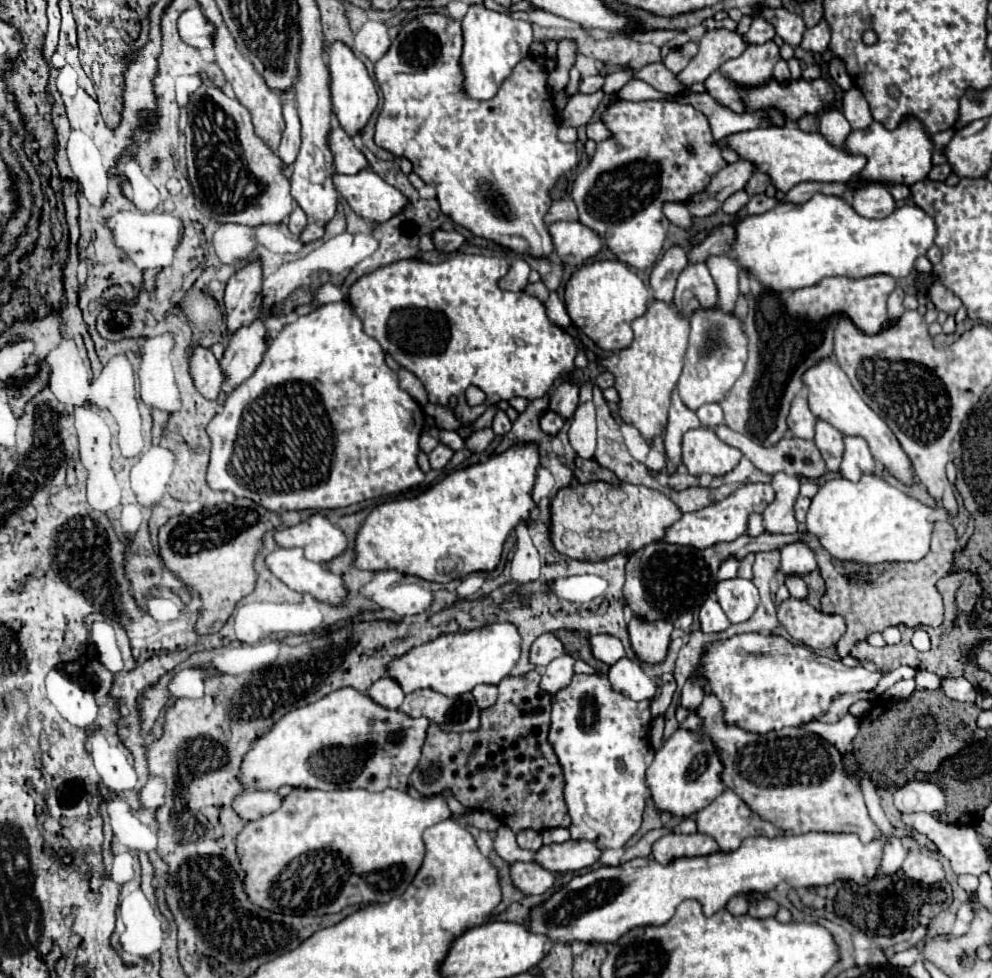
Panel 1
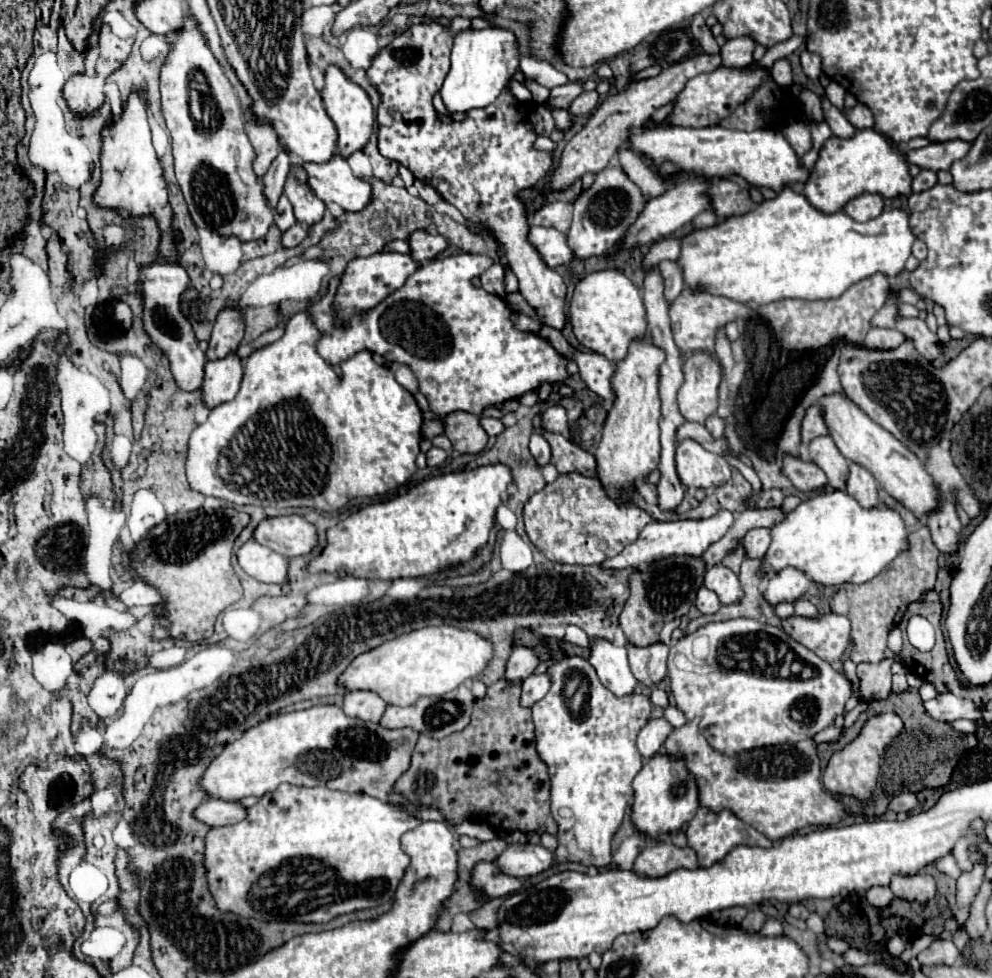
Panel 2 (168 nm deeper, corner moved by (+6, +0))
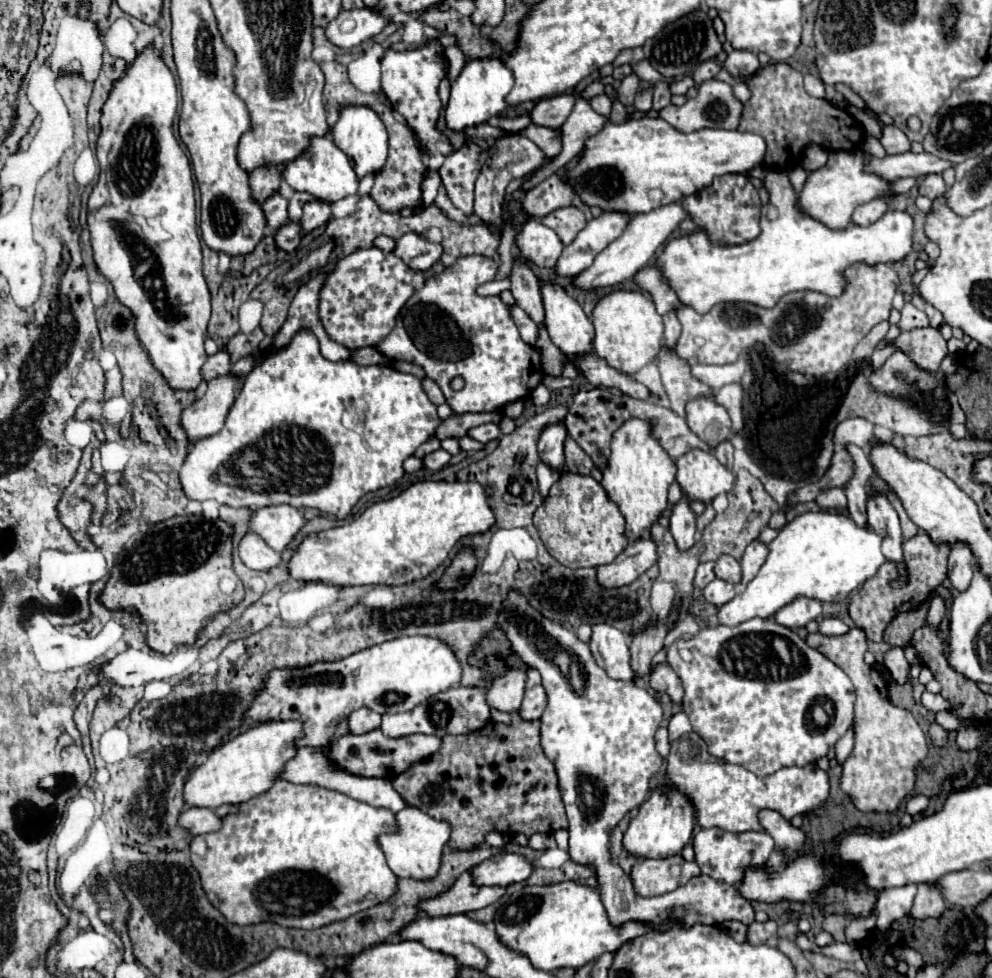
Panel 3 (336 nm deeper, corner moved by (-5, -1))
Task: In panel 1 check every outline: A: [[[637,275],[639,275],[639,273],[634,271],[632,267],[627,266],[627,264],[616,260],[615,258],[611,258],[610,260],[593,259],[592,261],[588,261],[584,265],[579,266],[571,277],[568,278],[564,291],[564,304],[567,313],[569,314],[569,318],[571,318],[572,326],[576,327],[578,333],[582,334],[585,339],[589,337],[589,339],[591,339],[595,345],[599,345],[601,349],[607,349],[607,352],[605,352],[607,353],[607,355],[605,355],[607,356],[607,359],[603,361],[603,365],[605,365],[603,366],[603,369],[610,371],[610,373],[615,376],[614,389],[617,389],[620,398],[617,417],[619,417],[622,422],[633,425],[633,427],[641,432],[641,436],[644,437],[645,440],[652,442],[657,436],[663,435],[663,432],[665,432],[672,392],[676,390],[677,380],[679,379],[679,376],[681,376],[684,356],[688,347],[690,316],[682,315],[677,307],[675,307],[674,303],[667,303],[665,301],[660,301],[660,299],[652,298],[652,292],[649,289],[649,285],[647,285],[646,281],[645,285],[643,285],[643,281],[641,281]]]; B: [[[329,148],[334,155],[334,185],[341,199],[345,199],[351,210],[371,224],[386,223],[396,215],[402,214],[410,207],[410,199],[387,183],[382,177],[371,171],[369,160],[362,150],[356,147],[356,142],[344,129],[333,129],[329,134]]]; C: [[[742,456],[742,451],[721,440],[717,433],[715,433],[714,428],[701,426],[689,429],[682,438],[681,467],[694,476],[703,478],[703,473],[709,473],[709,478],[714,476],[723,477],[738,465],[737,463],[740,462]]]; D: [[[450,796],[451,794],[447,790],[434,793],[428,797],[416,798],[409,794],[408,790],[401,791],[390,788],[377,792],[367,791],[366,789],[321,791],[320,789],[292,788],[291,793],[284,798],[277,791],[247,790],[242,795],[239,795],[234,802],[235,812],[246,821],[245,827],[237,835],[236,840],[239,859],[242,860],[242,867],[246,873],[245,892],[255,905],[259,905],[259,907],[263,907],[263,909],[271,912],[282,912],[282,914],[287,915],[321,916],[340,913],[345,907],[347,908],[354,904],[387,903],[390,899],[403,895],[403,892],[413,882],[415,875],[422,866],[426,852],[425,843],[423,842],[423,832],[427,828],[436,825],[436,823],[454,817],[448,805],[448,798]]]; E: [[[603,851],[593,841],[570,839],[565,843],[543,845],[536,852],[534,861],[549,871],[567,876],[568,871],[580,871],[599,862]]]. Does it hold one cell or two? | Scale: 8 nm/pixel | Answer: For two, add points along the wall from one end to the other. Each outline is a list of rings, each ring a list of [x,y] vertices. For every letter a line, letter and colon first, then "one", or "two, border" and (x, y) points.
A: two, border (652, 298), (646, 310), (630, 323), (633, 334), (631, 342), (624, 348), (607, 354)
B: two, border (369, 168), (354, 174), (335, 172)
C: one
D: two, border (284, 798), (277, 809), (246, 822)
E: one

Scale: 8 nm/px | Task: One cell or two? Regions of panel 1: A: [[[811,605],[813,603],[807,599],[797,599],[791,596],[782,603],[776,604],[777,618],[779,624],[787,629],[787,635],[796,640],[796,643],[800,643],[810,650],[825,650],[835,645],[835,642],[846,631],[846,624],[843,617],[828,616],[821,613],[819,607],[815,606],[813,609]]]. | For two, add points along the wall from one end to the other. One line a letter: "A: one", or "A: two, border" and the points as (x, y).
A: one

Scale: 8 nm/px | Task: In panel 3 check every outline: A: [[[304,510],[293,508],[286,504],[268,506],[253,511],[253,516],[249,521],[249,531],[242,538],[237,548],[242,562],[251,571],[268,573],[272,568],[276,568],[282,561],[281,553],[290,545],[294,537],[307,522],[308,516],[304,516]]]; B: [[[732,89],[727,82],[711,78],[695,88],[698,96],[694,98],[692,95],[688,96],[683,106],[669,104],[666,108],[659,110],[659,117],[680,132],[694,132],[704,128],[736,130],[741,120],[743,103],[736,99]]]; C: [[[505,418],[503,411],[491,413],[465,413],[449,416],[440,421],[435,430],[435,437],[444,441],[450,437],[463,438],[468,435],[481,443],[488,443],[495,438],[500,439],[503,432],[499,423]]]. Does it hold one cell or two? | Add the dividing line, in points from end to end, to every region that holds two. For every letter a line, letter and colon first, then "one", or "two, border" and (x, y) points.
A: two, border (249, 530), (253, 531), (269, 546), (281, 552)
B: one
C: two, border (498, 423), (496, 421), (481, 423), (473, 427), (467, 434)

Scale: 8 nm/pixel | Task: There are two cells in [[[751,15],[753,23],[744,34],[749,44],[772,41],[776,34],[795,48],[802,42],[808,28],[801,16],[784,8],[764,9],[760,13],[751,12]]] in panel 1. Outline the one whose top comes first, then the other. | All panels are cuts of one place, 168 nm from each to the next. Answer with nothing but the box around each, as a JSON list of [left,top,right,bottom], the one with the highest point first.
[[751,8,808,48],[744,16,776,44]]

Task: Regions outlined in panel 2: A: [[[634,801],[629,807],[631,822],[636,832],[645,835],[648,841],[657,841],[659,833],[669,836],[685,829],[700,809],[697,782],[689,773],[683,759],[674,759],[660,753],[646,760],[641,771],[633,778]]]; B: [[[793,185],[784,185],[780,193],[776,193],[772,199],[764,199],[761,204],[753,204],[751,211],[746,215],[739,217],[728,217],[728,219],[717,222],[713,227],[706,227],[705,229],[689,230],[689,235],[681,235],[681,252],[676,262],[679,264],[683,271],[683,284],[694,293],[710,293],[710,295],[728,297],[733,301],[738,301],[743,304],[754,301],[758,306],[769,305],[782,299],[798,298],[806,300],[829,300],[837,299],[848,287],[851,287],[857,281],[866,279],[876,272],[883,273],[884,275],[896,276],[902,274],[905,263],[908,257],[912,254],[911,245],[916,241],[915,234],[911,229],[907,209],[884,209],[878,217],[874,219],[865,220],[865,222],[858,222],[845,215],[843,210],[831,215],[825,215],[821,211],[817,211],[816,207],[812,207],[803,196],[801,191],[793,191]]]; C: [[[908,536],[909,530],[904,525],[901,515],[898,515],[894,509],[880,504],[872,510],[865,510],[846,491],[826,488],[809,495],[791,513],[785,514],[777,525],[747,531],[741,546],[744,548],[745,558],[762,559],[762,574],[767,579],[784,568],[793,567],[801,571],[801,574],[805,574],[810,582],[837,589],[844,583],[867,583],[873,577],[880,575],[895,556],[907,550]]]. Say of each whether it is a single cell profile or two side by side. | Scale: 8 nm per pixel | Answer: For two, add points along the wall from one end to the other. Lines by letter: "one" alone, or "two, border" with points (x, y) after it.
A: one
B: one
C: two, border (770, 528), (769, 545), (762, 558)

